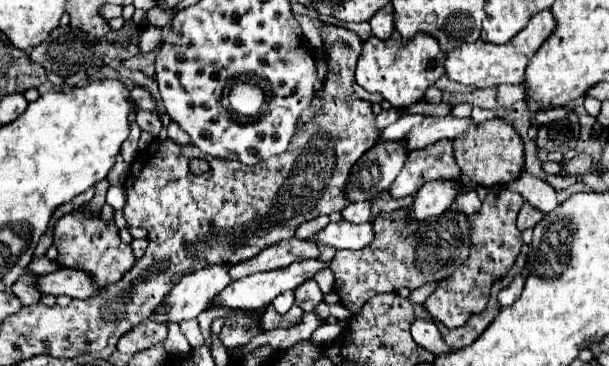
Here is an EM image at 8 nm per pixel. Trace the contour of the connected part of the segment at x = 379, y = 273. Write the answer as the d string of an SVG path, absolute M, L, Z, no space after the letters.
M405 208L379 214L373 218L373 232L375 238L369 246L361 250L337 250L331 260L331 272L335 274L333 292L339 294L341 304L351 314L357 314L357 310L361 310L361 306L377 294L389 294L401 288L415 290L425 284L439 282L453 274L469 256L467 216L453 210L429 220L407 218Z

